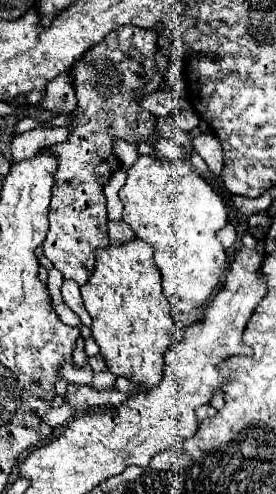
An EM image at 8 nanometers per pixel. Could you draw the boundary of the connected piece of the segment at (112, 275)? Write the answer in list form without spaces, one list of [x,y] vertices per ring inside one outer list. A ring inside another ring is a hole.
[[[132,238],[120,246],[100,248],[96,250],[96,266],[88,282],[82,286],[82,300],[88,314],[92,316],[90,328],[110,372],[114,376],[126,376],[130,380],[142,382],[144,388],[158,384],[164,368],[164,352],[180,336],[180,326],[176,324],[176,318],[172,316],[172,306],[162,292],[160,270],[156,270],[152,254],[154,248],[150,244],[144,244],[144,240],[140,242],[140,238]]]

